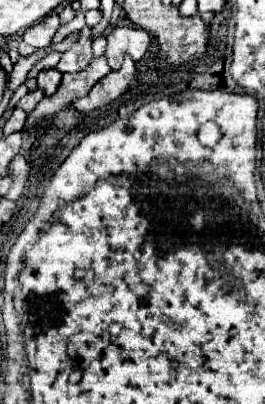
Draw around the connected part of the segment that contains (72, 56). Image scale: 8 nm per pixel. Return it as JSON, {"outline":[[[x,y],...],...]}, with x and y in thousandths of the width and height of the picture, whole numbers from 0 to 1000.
{"outline":[[[321,62],[298,82],[306,82],[306,97],[283,106],[283,116],[268,116],[260,126],[245,126],[234,134],[234,144],[211,163],[234,181],[298,178],[313,166],[328,166],[336,151],[351,146],[351,131],[343,131],[343,97],[336,97],[343,67]]]}

